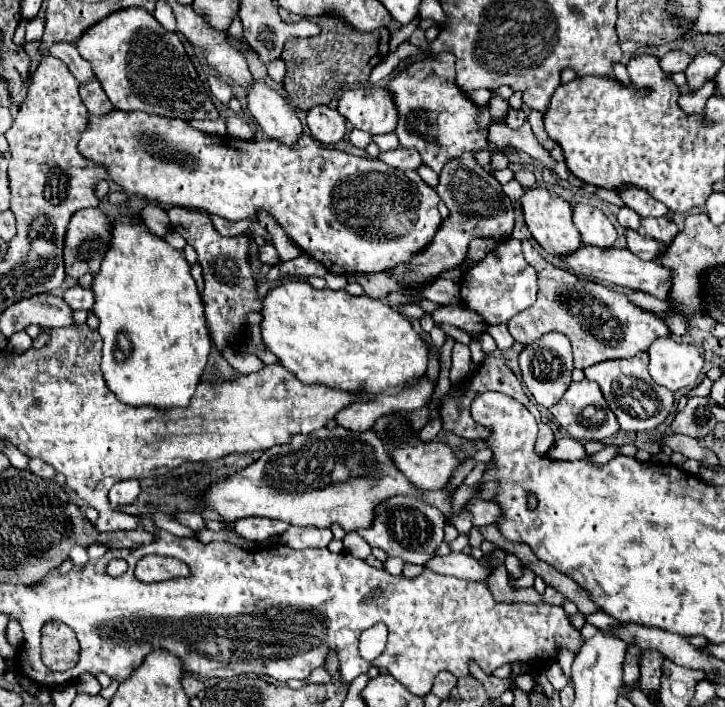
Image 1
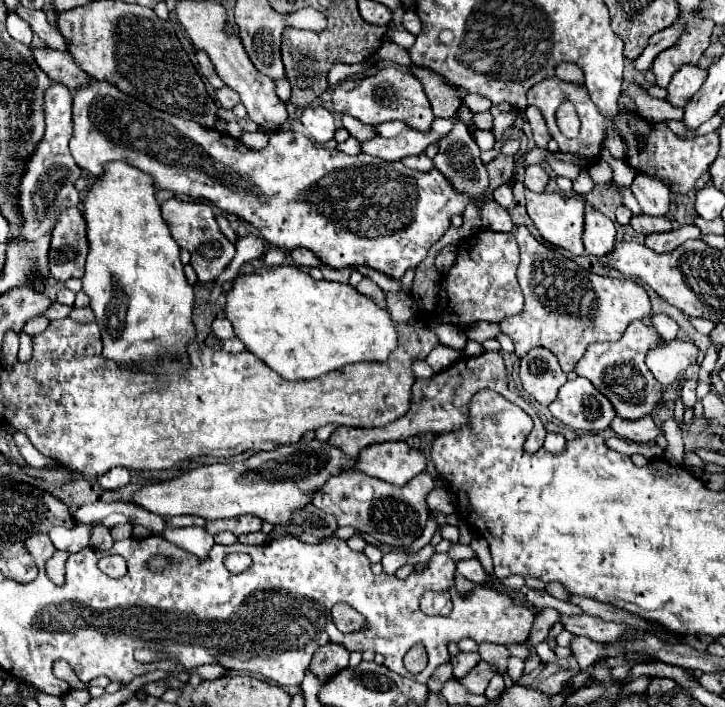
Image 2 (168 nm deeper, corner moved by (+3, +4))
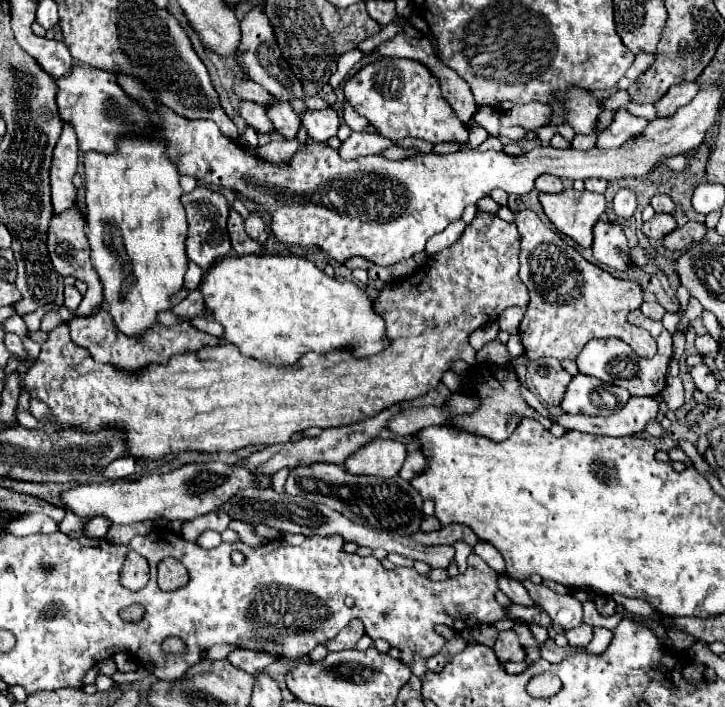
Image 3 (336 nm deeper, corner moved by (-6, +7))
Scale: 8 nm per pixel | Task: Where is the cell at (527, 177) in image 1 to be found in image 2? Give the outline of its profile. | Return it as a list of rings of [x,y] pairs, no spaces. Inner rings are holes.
[[[529,165],[525,171],[525,187],[535,191],[535,193],[543,193],[547,183],[549,183],[549,175],[543,171],[541,165]]]

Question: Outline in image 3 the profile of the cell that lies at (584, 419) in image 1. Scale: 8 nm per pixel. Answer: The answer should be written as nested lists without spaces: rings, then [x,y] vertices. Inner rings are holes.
[[[578,374],[568,384],[560,408],[566,414],[594,414],[608,416],[628,402],[630,394],[614,384],[604,384],[594,376]]]

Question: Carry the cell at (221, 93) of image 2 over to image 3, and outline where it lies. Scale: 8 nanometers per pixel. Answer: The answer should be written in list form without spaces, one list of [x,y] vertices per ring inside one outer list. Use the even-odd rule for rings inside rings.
[[[240,100],[240,114],[242,118],[254,126],[258,132],[272,132],[274,126],[266,116],[266,110],[262,106],[256,106],[256,102],[250,100]]]

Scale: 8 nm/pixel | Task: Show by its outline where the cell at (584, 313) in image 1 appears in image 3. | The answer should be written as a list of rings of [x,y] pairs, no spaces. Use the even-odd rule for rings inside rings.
[[[532,210],[518,212],[516,226],[522,236],[520,278],[530,292],[530,304],[520,330],[528,360],[542,356],[576,360],[586,342],[610,336],[624,340],[640,356],[656,354],[654,338],[646,330],[628,324],[628,314],[644,304],[644,288],[638,282],[614,278],[610,272],[582,258],[578,250],[550,230]]]

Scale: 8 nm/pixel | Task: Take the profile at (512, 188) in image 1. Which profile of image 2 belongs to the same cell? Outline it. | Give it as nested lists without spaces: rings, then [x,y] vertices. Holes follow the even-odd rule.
[[[501,185],[493,191],[493,199],[501,205],[501,207],[509,207],[511,201],[513,201],[513,191],[509,185]]]

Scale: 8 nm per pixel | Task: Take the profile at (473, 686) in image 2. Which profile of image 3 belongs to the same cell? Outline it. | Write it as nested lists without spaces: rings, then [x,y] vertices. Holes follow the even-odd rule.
[[[514,630],[500,632],[500,636],[494,644],[494,652],[496,652],[496,658],[502,664],[506,664],[506,662],[524,662],[524,658],[526,658],[524,648],[520,646],[518,636],[514,634]]]

